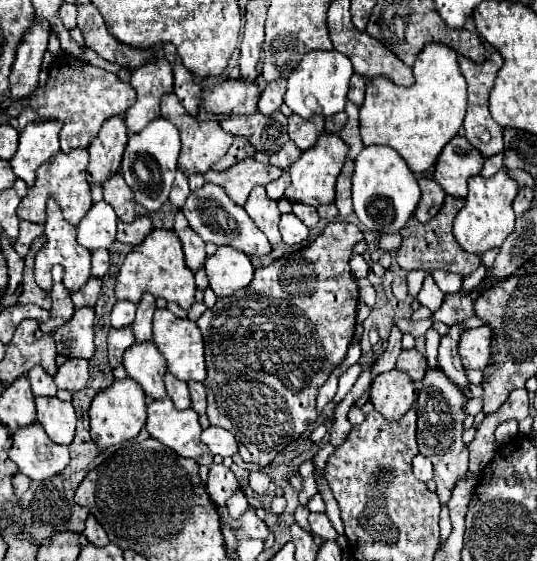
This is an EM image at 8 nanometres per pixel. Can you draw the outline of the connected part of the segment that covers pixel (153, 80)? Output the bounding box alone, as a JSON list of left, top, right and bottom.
[125,59,173,135]

